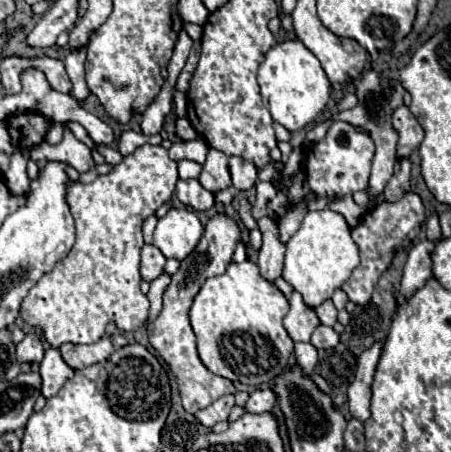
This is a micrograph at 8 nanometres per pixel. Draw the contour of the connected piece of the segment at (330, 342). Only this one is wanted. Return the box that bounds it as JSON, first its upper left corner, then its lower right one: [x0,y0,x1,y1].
[311,324,339,350]

